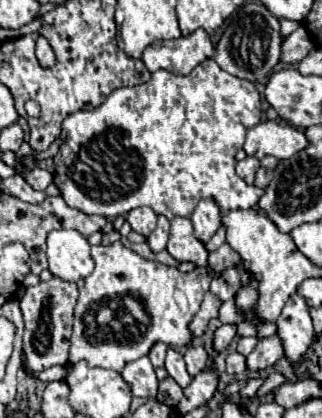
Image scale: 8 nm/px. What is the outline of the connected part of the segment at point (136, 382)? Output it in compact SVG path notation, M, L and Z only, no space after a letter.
M147 356L133 360L125 366L123 378L131 384L133 394L139 398L155 398L157 396L157 376Z

